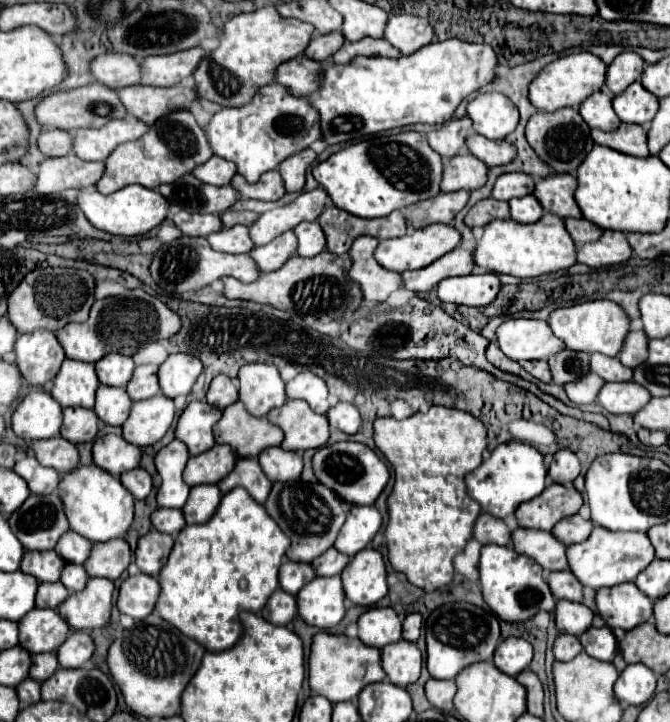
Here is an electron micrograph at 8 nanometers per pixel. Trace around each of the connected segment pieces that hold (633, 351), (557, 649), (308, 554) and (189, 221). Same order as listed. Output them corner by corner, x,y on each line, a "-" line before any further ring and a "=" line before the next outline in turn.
631,330
617,356
619,356
621,364
627,368
639,366
647,358
647,336
645,336
645,332
643,330
=
563,634
555,640
555,646
553,646
553,654
559,662
569,662
573,660
579,652
583,652
583,646
579,642
577,636
569,636
569,634
=
275,482
265,502
265,510
289,536
291,548
287,550
287,558
293,562
313,562
315,558
319,558
335,544
335,538
345,524
345,510
339,496
321,482
=
179,210
173,216
173,222
185,236
207,236
223,228
219,216
215,214
189,214
185,210

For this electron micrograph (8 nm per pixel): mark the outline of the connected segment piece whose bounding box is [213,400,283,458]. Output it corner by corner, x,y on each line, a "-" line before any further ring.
235,402
223,410
223,418
215,424
215,442
229,444
239,458
257,458
261,450
279,446
283,432
267,418
255,418
243,402

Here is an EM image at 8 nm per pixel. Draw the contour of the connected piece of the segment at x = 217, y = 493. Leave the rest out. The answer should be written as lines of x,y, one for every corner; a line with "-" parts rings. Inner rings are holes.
195,486
189,492
189,500
183,506
187,524
201,524
213,518
221,502
221,490
217,486

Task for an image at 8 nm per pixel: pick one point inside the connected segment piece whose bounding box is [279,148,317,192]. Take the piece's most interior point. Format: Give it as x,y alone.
292,170

